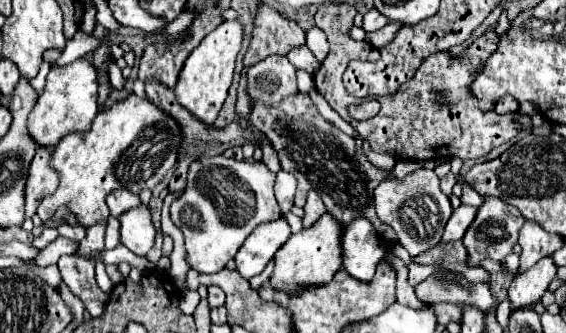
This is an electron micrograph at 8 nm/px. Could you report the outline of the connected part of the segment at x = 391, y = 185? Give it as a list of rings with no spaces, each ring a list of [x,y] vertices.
[[[427,168],[415,170],[403,180],[389,178],[381,182],[375,190],[375,208],[381,222],[389,224],[395,230],[399,244],[411,256],[423,254],[425,250],[437,246],[437,242],[441,240],[443,228],[451,216],[451,202],[439,188],[439,176]]]

